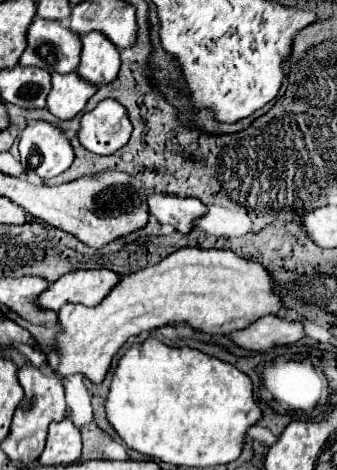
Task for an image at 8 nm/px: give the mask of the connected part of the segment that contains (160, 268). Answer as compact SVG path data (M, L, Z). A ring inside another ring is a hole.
M181 248L159 264L125 276L123 282L93 308L63 306L59 310L63 330L57 338L59 366L55 372L59 376L83 374L99 384L111 368L119 348L143 330L149 332L165 324L189 322L195 330L229 334L249 326L249 322L261 316L281 316L279 308L281 298L275 292L273 278L261 264L243 260L231 250Z

